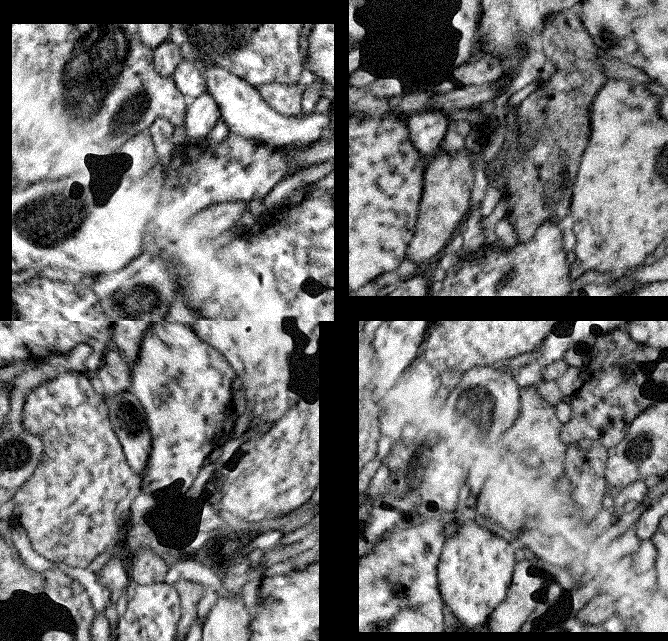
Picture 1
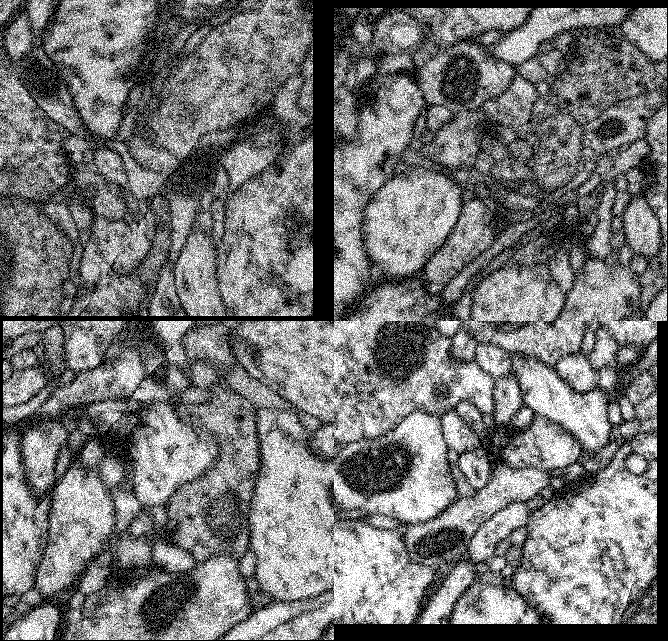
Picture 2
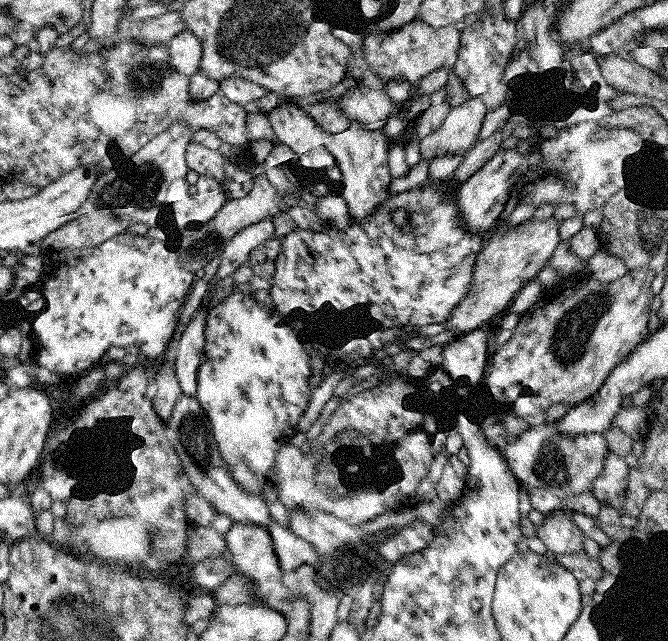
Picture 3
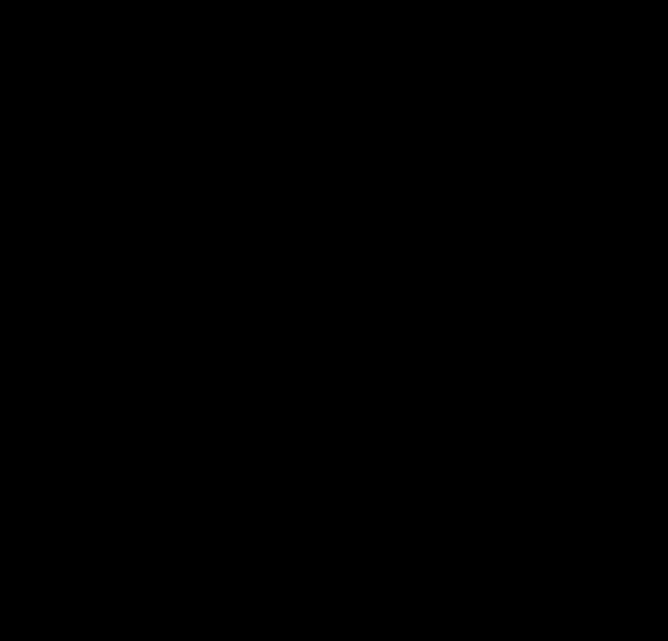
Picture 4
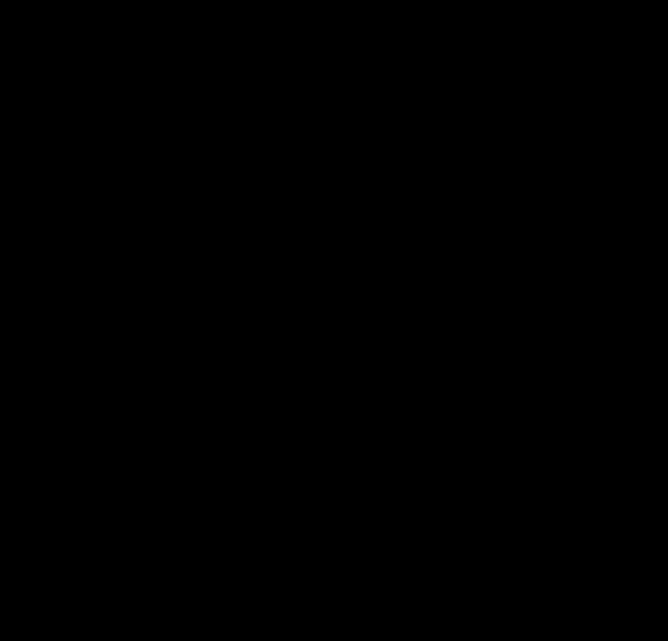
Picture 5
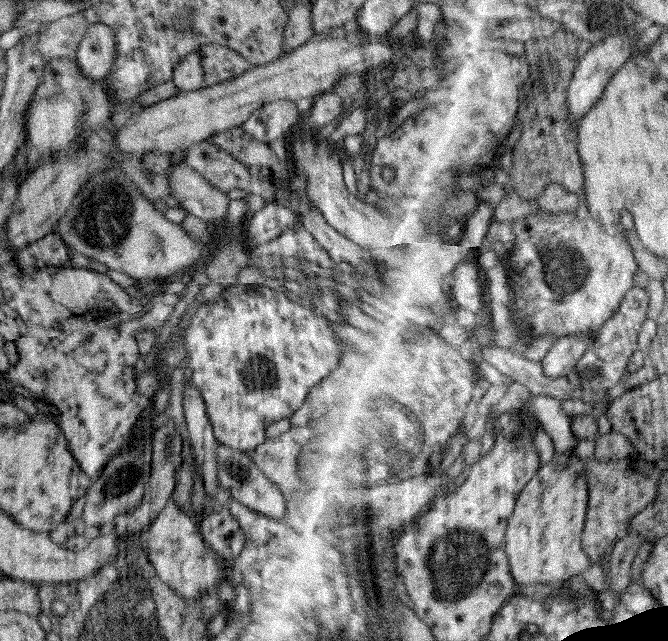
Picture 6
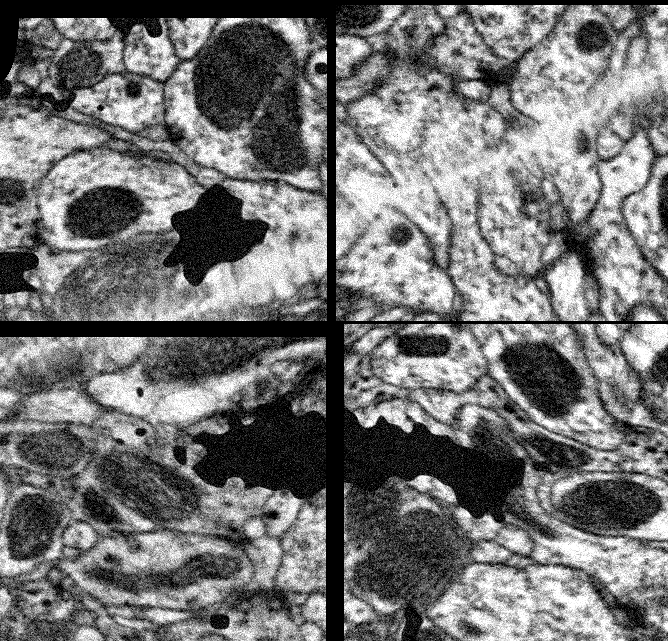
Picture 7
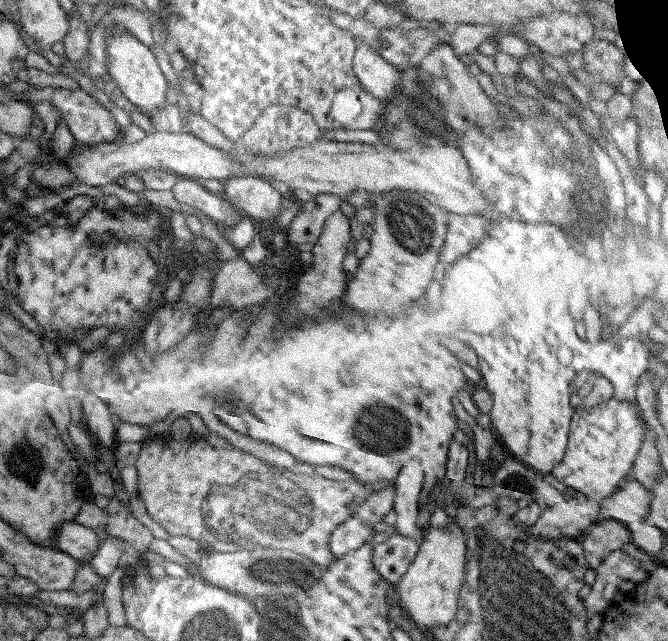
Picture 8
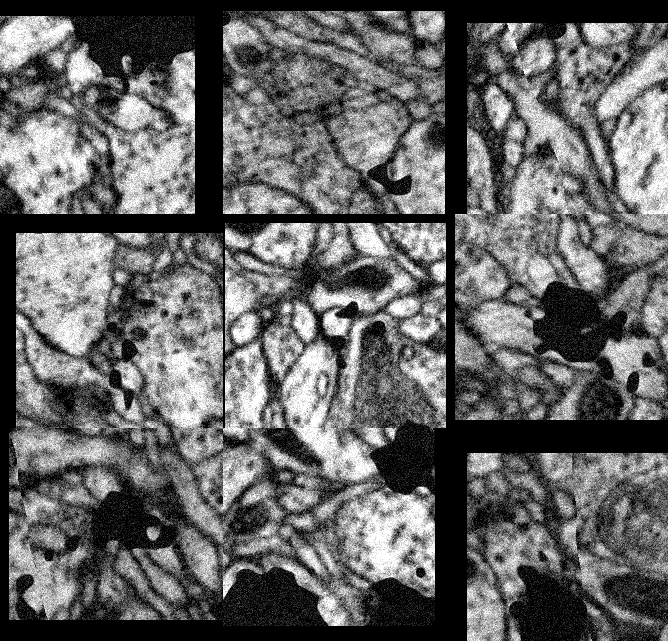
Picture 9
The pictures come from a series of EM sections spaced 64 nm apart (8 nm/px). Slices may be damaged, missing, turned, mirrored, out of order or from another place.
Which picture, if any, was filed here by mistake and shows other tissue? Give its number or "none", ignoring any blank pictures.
7

